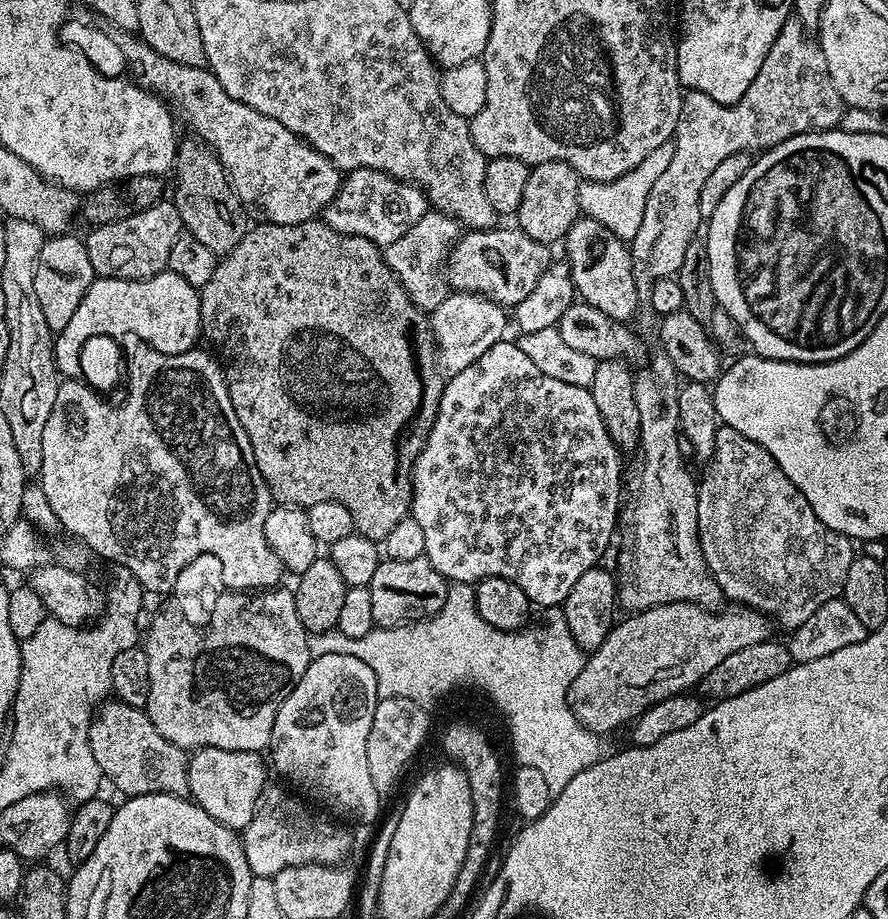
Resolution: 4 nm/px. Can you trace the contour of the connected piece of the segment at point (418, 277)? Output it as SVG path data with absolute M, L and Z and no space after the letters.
M429 210L422 214L422 218L418 218L414 226L410 226L410 230L406 230L406 234L402 234L402 238L383 245L386 266L390 266L414 306L425 314L438 310L438 306L442 306L442 302L450 295L446 265L448 255L461 235L462 225L453 216Z

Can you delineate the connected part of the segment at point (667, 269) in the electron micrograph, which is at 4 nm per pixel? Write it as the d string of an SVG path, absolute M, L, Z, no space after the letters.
M790 18L786 21L778 38L774 38L774 46L770 46L770 54L766 54L766 62L762 62L762 70L758 70L754 82L750 82L750 90L746 90L746 94L737 104L719 104L714 102L714 98L701 92L688 90L683 93L682 110L678 114L676 134L671 141L670 166L666 166L666 170L662 170L658 177L658 182L654 182L650 198L646 198L642 226L636 228L634 238L630 241L632 269L640 293L647 294L659 280L677 275L686 255L686 248L697 239L696 231L699 228L701 231L702 228L702 186L706 186L706 178L710 178L711 172L726 158L730 158L730 154L756 154L803 132L826 132L839 125L844 116L845 102L838 90L834 90L830 66L826 66L826 54L822 54L819 43L808 36L811 36L809 29L804 28L800 20Z

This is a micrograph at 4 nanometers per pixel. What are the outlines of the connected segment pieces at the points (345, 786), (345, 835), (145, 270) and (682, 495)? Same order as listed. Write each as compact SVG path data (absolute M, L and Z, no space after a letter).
M350 654L315 657L308 663L306 674L302 674L294 690L290 690L286 702L278 706L270 745L271 767L273 764L301 797L307 798L313 805L329 808L324 809L329 813L337 812L360 824L372 824L380 816L382 794L374 786L374 778L370 778L370 766L366 762L366 738L370 736L370 722L374 722L377 699L378 682L374 678L374 670L370 670L362 658L354 658Z
M265 787L256 807L255 818L242 829L244 853L252 875L274 877L290 866L303 864L343 865L347 861L344 859L352 852L351 834L331 824L327 815L315 816L303 799L284 788Z
M165 198L138 214L130 214L130 218L95 225L89 232L92 233L86 236L84 245L97 277L145 280L167 269L170 249L181 236L182 225L175 203Z
M656 350L656 353L648 360L648 365L641 372L637 371L634 376L634 402L638 402L638 426L640 427L640 442L638 445L638 457L640 456L640 469L636 472L636 477L632 481L627 481L626 492L632 495L632 501L627 501L626 507L622 512L623 523L628 523L628 540L632 543L632 565L629 566L629 576L622 580L618 588L618 604L625 613L645 612L648 608L657 608L663 604L696 604L699 608L716 610L725 603L726 597L724 591L718 586L716 577L713 576L711 570L706 566L706 558L702 554L702 546L698 538L698 487L697 477L692 477L692 472L688 469L689 461L682 454L682 450L678 450L678 442L681 438L680 418L678 414L678 400L681 389L682 377L677 372L674 362L670 362L670 358L663 350Z

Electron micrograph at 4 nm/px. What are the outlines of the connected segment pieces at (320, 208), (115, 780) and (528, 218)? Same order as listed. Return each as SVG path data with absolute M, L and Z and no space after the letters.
M115 33L118 47L128 60L127 71L135 83L147 85L159 96L179 119L193 128L222 162L224 172L245 209L260 215L266 224L297 224L315 220L335 199L342 179L341 169L331 164L318 150L314 150L294 135L282 122L258 114L238 98L230 98L222 90L222 82L207 67L182 66L162 58L139 35Z
M108 698L99 705L88 731L88 745L98 762L100 775L124 792L125 797L142 794L188 796L188 756L185 749L174 746L154 730L144 708Z
M542 162L531 165L526 178L526 190L522 193L522 206L514 217L518 227L538 242L549 246L559 245L568 235L570 226L581 215L578 190L582 178L566 162Z

